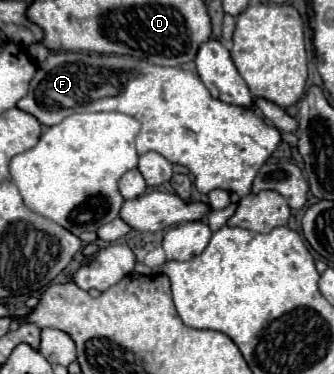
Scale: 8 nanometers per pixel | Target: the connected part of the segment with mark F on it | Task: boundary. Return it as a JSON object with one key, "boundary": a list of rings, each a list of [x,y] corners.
{"boundary":[[[52,52],[52,54],[38,66],[38,72],[36,72],[34,80],[30,82],[30,92],[28,92],[26,98],[22,98],[22,100],[18,102],[18,108],[38,118],[38,122],[40,122],[42,126],[41,136],[50,126],[60,124],[62,118],[70,116],[70,112],[102,112],[102,110],[110,112],[110,110],[116,110],[116,112],[130,114],[130,116],[134,116],[134,118],[142,124],[140,134],[138,134],[138,138],[136,138],[138,154],[146,154],[148,150],[154,150],[154,152],[162,154],[164,158],[168,158],[170,162],[176,162],[176,164],[186,166],[186,168],[196,176],[196,182],[194,182],[194,184],[196,184],[196,188],[198,188],[202,194],[208,194],[208,192],[214,190],[214,188],[222,188],[222,190],[228,190],[228,192],[236,192],[240,198],[242,198],[242,196],[248,196],[248,194],[252,192],[252,182],[254,182],[254,178],[256,178],[256,174],[258,174],[258,170],[260,170],[260,166],[270,158],[270,154],[272,154],[272,152],[278,148],[278,144],[282,142],[280,132],[278,132],[274,126],[266,124],[264,118],[260,118],[258,114],[254,114],[252,108],[244,108],[244,106],[236,106],[236,104],[226,104],[226,102],[222,102],[222,100],[212,98],[210,90],[202,84],[202,80],[200,80],[198,74],[194,74],[194,72],[190,72],[190,70],[182,70],[182,68],[158,66],[158,64],[152,64],[152,62],[148,62],[148,60],[140,60],[140,58],[134,58],[134,56],[118,56],[118,54],[106,54],[106,56],[104,56],[104,54],[88,54],[88,52]]]}

